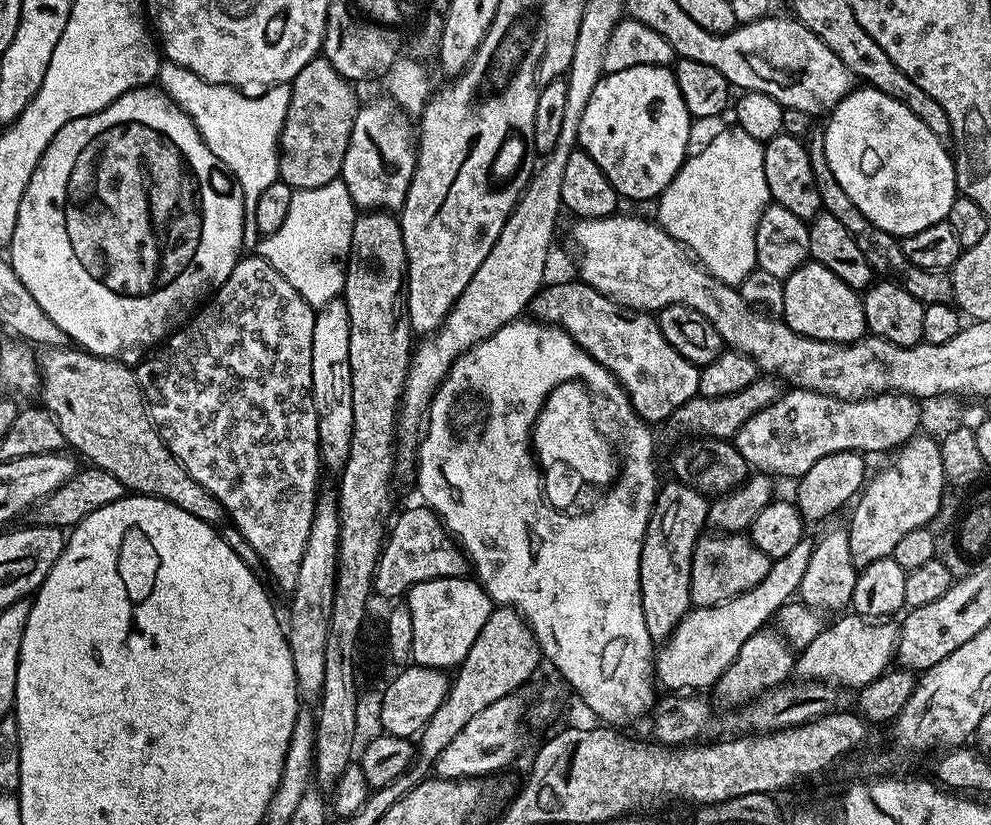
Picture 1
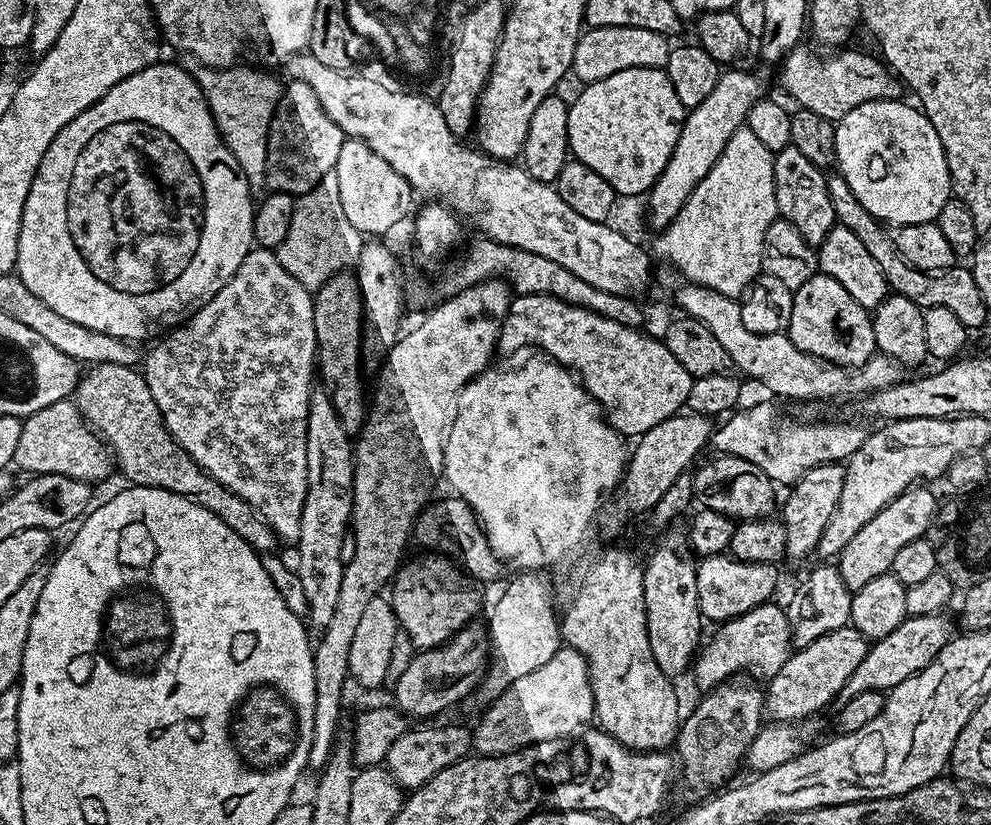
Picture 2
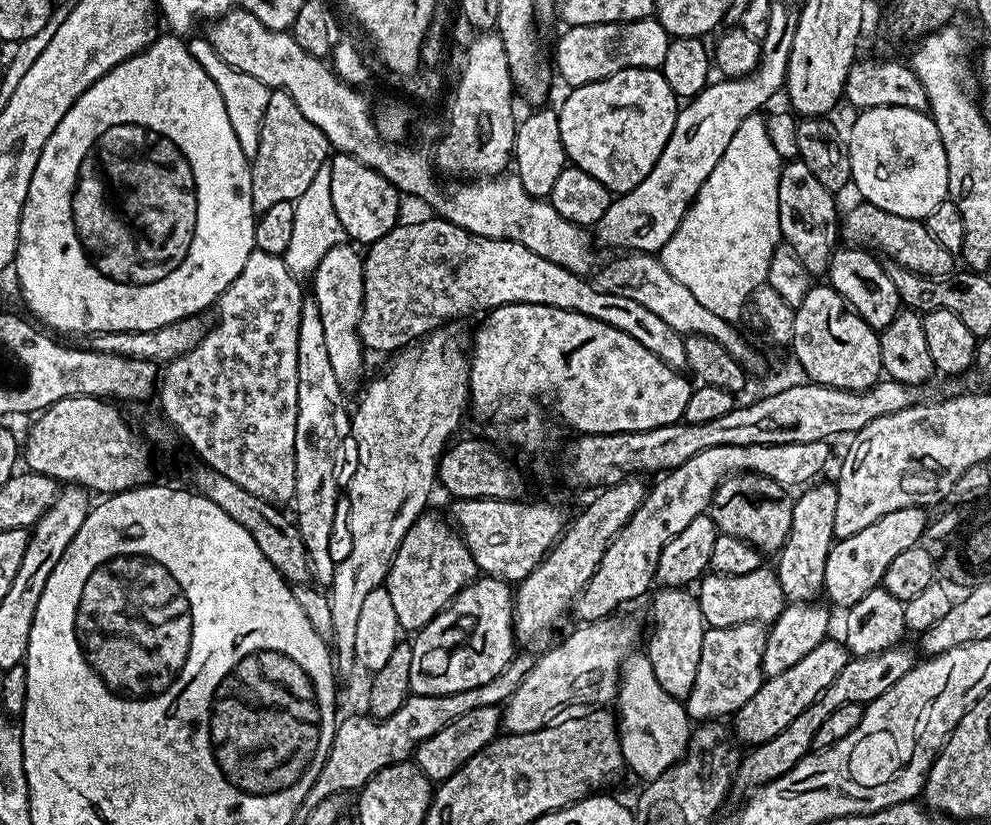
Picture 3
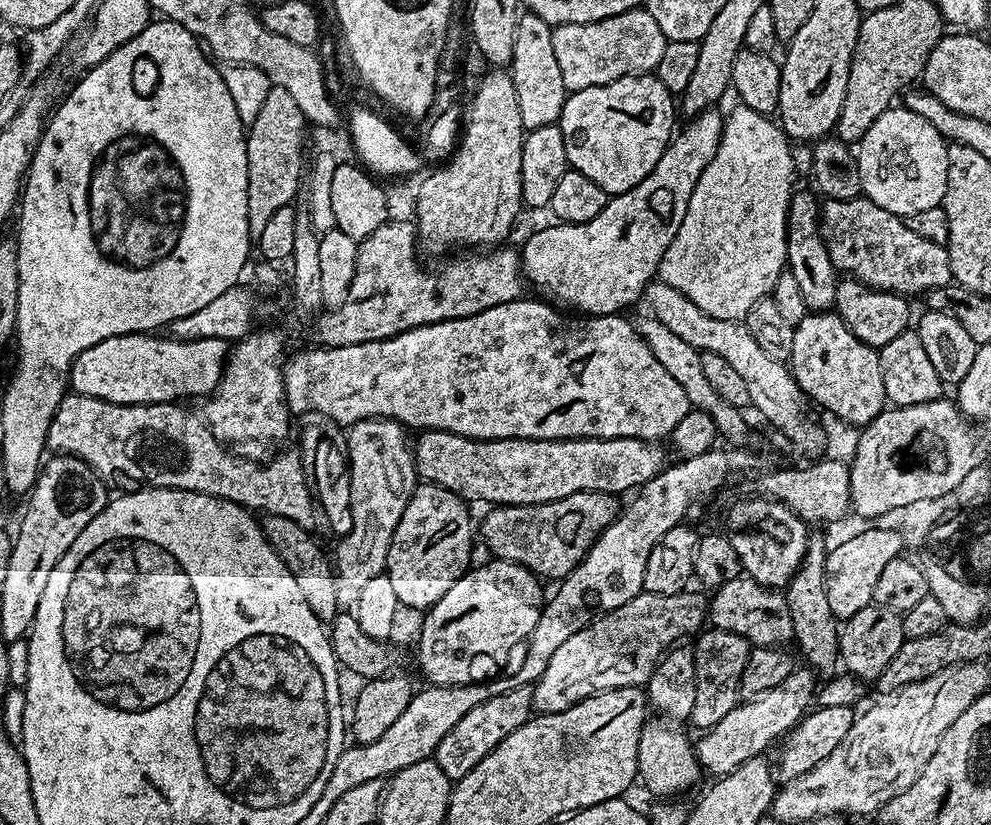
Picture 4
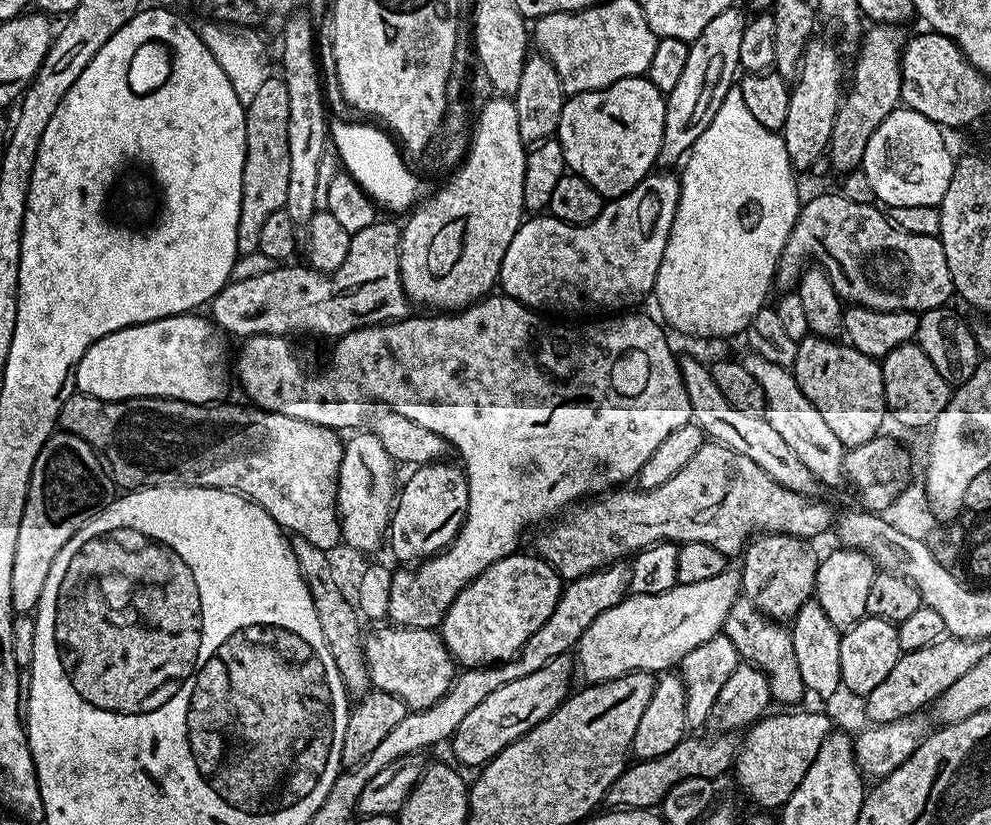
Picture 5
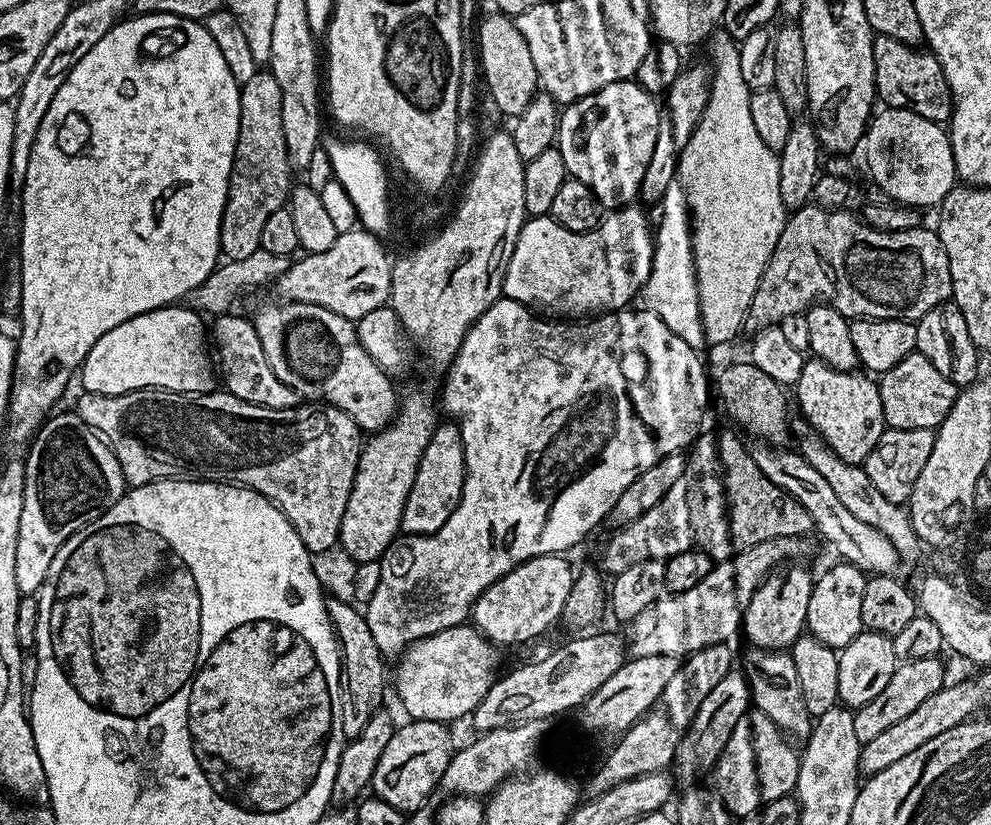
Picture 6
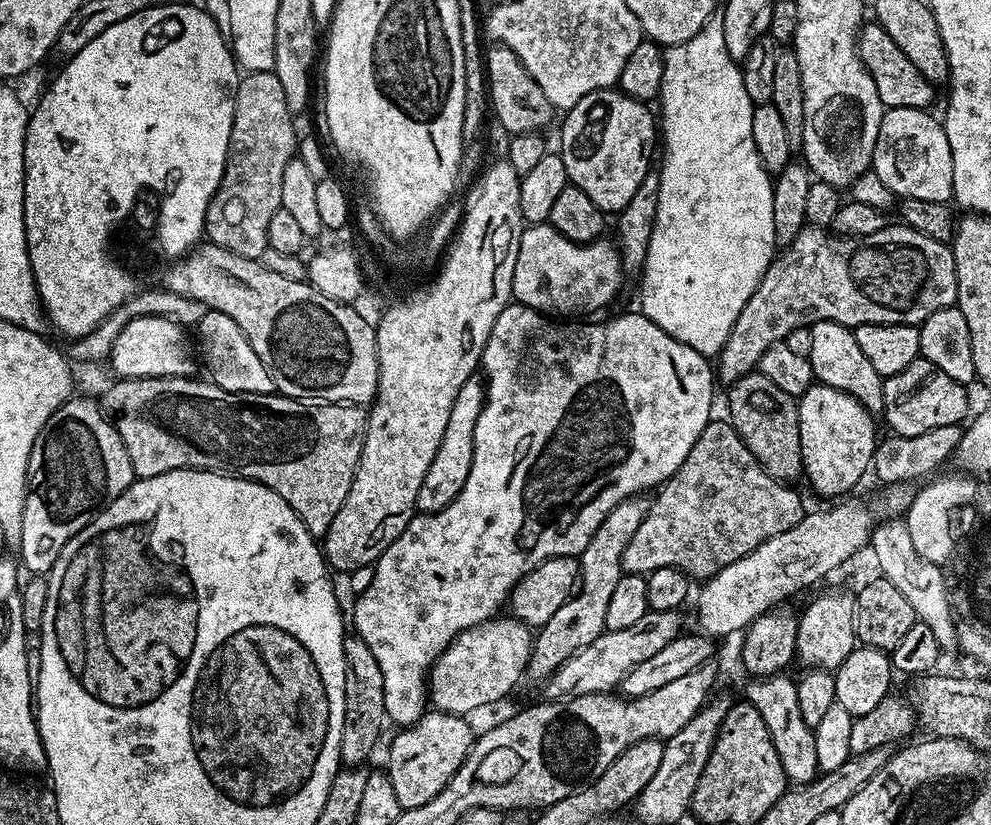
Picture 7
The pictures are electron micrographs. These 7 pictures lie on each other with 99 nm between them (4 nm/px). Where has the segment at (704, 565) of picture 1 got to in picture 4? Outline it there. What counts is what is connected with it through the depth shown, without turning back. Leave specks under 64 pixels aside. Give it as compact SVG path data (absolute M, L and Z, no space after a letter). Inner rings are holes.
M747 574L734 578L734 582L726 582L721 588L715 589L710 596L711 627L721 628L727 632L738 634L748 640L749 645L757 648L775 648L791 645L794 640L794 618L790 618L788 597L783 591L762 586Z

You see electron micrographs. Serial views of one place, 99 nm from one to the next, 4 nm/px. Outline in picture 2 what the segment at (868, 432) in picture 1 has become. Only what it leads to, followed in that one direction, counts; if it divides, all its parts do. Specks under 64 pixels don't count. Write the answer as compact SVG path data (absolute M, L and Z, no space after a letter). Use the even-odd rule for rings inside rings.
M752 404L749 408L743 408L733 411L723 421L725 424L721 428L719 425L713 431L711 443L714 448L716 444L717 449L715 451L717 453L725 456L744 456L746 462L754 462L754 466L758 466L758 470L765 472L780 486L795 484L810 470L814 470L814 466L847 462L854 454L854 450L858 450L858 446L862 446L866 435L866 428L860 424L847 424L844 420L838 421L837 424L807 424L804 420L795 420L794 417L779 412L772 404Z

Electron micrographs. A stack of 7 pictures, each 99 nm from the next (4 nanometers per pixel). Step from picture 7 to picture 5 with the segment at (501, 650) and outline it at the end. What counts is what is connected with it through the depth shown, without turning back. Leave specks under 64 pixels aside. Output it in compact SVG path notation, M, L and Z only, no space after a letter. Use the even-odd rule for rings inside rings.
M385 625L363 637L364 657L373 687L402 698L411 711L428 709L447 694L456 679L456 663L443 637L433 629Z

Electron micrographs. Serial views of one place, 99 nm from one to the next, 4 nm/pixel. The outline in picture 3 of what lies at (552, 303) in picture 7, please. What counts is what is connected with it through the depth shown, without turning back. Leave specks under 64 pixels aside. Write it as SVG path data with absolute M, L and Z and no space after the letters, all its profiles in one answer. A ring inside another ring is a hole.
M773 3L770 10L770 30L760 46L760 65L751 76L720 78L709 83L698 95L691 97L688 104L676 114L676 125L658 158L654 170L634 186L634 190L617 195L612 204L602 214L600 223L595 225L594 236L612 250L625 253L659 253L660 249L674 238L688 207L698 194L698 190L710 178L710 170L718 166L730 138L738 131L738 126L746 118L757 115L760 107L784 88L784 79L790 62L790 46L794 46L794 30L798 12L788 4Z

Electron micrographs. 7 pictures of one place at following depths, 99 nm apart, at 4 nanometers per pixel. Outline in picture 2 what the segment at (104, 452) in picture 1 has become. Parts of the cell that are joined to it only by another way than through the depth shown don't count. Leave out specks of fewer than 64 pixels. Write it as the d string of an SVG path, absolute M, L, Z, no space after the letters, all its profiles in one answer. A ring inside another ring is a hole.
M113 364L91 365L80 377L80 383L74 393L74 403L81 416L92 427L92 431L108 445L108 450L114 457L115 467L128 479L125 481L129 485L138 488L161 488L174 494L182 494L182 498L190 498L190 502L222 518L222 522L226 522L226 526L230 526L230 530L234 530L234 534L242 537L257 553L277 551L278 537L275 530L252 509L250 502L238 498L238 494L222 486L209 472L204 472L202 466L198 466L198 462L194 462L194 458L190 458L190 454L186 454L186 450L182 450L180 443L168 433L162 414L158 410L158 402L154 402L154 394L150 394L150 386L146 386L143 371Z

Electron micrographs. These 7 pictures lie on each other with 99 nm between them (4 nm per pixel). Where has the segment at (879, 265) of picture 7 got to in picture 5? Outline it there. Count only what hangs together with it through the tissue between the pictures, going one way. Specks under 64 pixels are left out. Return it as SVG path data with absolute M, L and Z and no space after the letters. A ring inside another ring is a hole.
M824 192L821 196L812 196L803 201L798 218L794 222L794 226L790 230L790 238L786 242L786 246L782 250L782 254L778 258L778 266L776 267L776 279L774 281L777 289L792 290L799 285L800 275L805 270L809 262L815 262L817 265L823 266L830 278L830 282L834 286L834 290L840 295L841 300L847 302L852 306L859 306L862 308L873 308L874 310L882 310L883 312L914 312L923 314L929 312L932 308L942 308L949 303L948 299L953 299L954 289L952 286L952 279L950 278L950 266L946 262L946 250L942 250L942 242L939 238L934 236L923 236L922 234L910 234L906 230L896 227L887 215L884 216L879 212L881 209L875 203L862 205L859 202L852 202L844 195L835 192Z

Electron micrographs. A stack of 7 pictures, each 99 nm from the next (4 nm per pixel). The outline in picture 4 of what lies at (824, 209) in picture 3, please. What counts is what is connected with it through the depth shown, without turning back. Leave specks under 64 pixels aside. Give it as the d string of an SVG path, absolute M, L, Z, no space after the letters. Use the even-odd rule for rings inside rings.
M796 190L793 191L790 198L790 206L788 207L788 262L786 271L794 274L794 279L798 282L802 299L806 301L808 311L826 312L836 307L836 295L838 294L841 277L836 271L834 262L830 262L830 250L826 250L826 242L820 229L821 197L815 191L812 192L800 192L800 190Z

